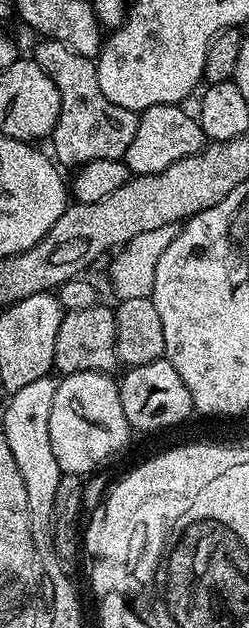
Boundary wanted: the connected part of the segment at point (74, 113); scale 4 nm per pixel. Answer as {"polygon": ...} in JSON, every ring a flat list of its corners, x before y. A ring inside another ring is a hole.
{"polygon":[[41,40,35,60,39,68,49,74,55,88,59,88,59,120,55,120,51,135,52,157,62,167,72,168,80,168,91,160,124,159,127,147,135,136,137,114,127,108,119,108,119,104,111,104,111,100,103,96,96,61,79,56,79,52,67,48,67,44,52,40]]}

